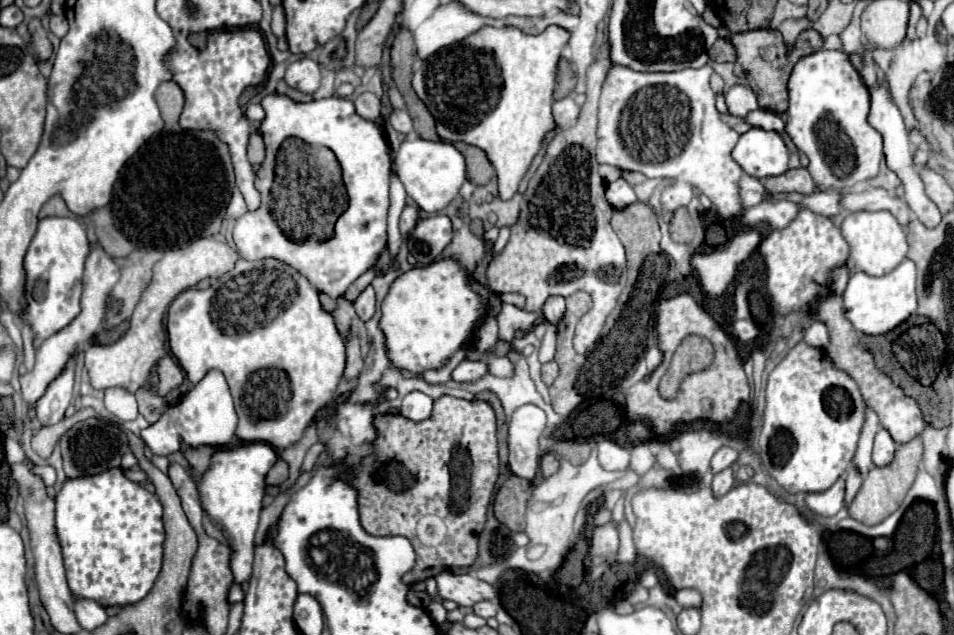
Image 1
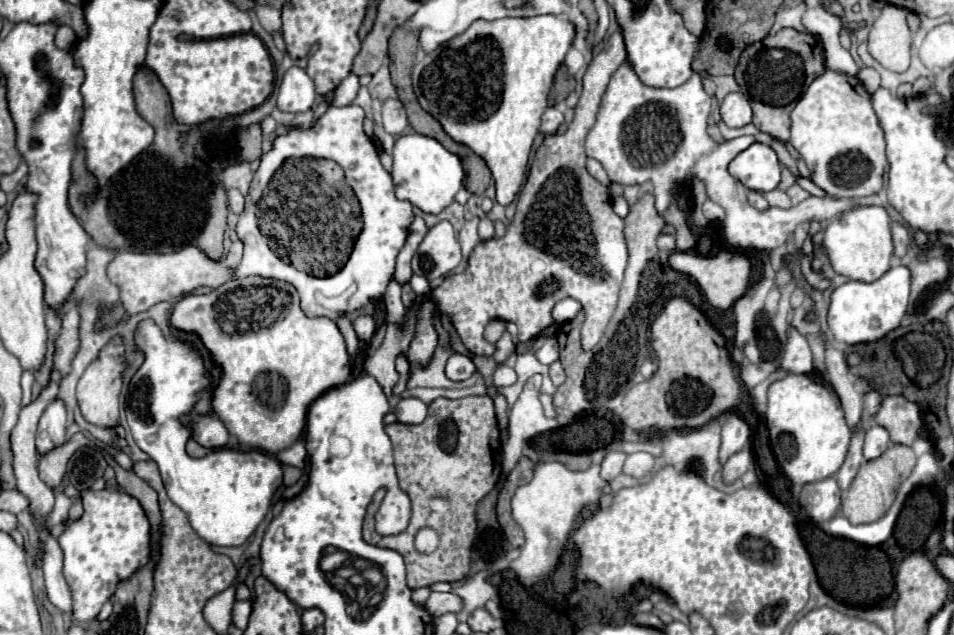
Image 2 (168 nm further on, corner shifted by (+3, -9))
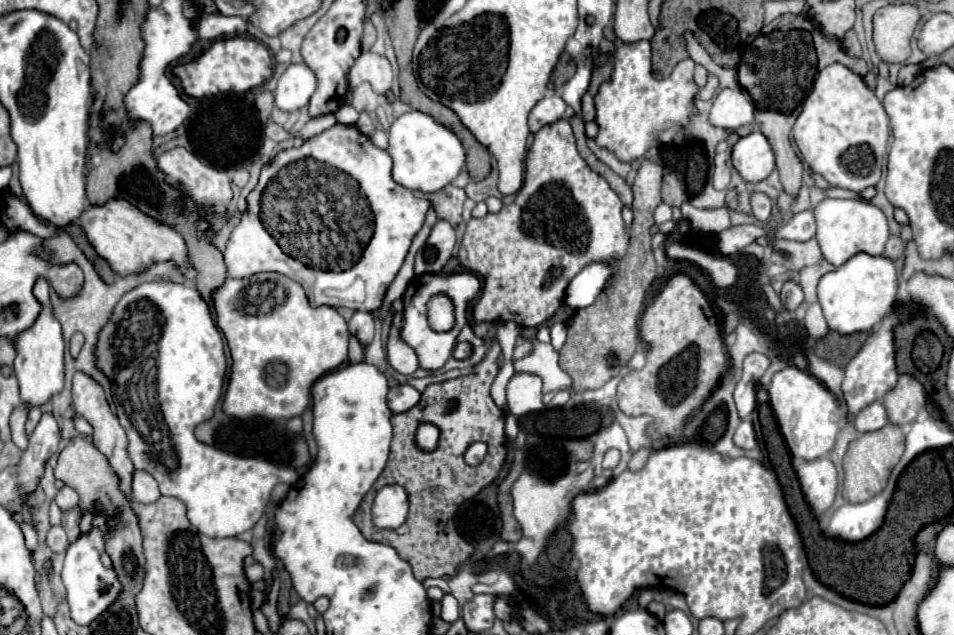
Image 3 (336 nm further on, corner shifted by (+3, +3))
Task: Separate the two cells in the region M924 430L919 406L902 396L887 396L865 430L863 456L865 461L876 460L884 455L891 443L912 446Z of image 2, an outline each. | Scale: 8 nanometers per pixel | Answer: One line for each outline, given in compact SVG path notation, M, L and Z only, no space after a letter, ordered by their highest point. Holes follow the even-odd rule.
M896 395L883 397L872 424L886 428L891 443L903 446L912 446L925 428L919 406Z
M870 424L865 430L863 443L863 456L865 461L876 460L884 455L886 449L890 447L891 441L886 428Z

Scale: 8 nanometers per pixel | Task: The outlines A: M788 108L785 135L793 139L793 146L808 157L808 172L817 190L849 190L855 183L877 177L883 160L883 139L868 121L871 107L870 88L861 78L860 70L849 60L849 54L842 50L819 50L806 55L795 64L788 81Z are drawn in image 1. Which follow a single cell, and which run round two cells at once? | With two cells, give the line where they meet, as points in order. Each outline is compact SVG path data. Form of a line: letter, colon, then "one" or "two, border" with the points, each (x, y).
A: one

